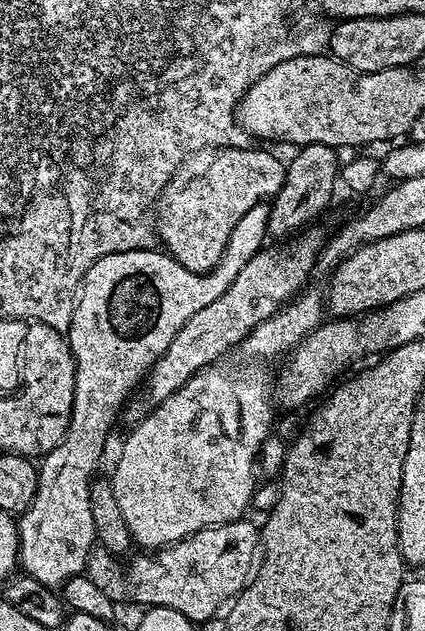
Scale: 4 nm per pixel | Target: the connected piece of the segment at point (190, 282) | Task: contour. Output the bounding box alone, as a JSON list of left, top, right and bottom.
[17,203,270,587]

